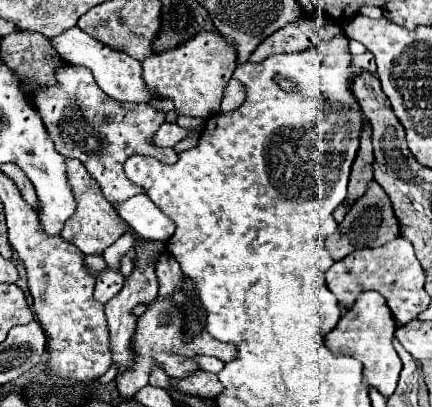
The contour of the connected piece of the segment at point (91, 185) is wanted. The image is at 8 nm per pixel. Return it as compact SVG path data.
M65 157L65 165L67 165L67 179L73 191L73 197L77 201L77 209L75 213L67 219L65 227L63 227L63 239L75 247L79 247L85 255L89 253L103 253L105 247L109 247L111 243L115 243L123 233L125 233L125 225L123 221L117 217L117 213L113 211L113 207L105 201L97 181L87 173L87 169L75 161L73 157Z

